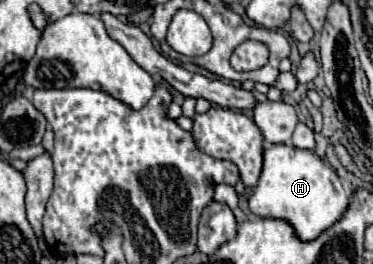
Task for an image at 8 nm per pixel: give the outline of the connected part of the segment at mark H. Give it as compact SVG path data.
M266 145L264 169L262 169L258 185L254 187L254 191L250 195L250 211L254 215L264 217L264 219L284 219L286 223L292 225L292 229L300 241L312 241L344 215L344 211L348 209L348 201L350 199L348 199L336 171L332 167L328 167L316 153L302 151L294 145Z

